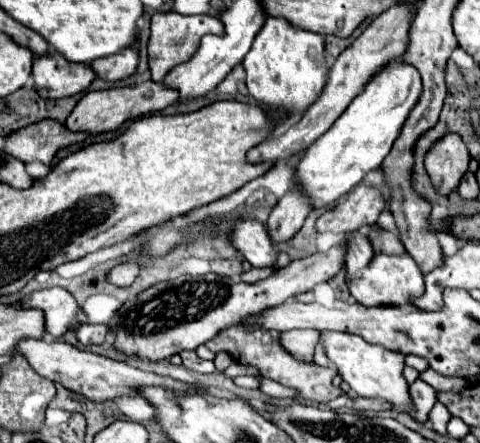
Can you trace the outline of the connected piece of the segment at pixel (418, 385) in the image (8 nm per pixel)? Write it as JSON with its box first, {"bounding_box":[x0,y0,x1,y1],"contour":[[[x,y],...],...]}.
{"bounding_box":[409,379,437,423],"contour":[[[415,379],[411,383],[409,391],[411,391],[411,397],[415,401],[415,417],[413,419],[425,423],[427,415],[429,415],[429,411],[433,407],[433,403],[437,401],[437,391],[429,383],[425,383],[421,379]]]}

